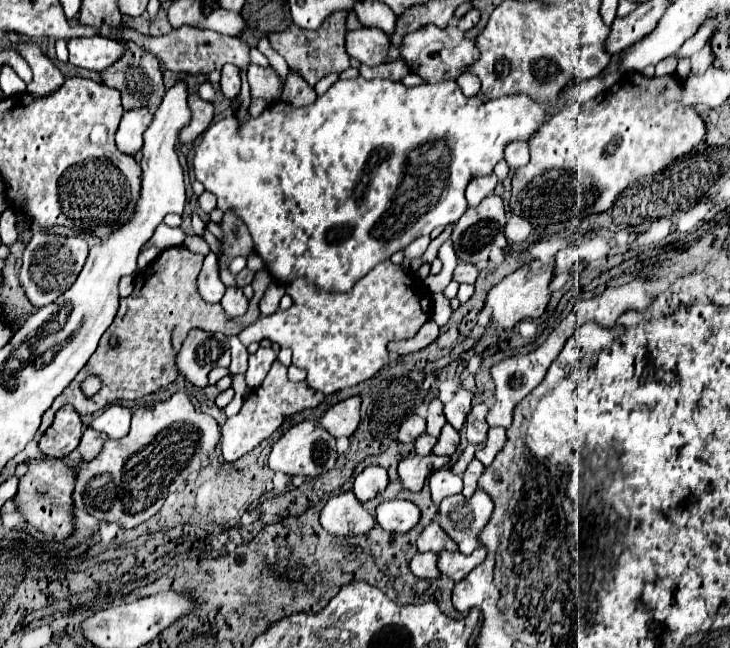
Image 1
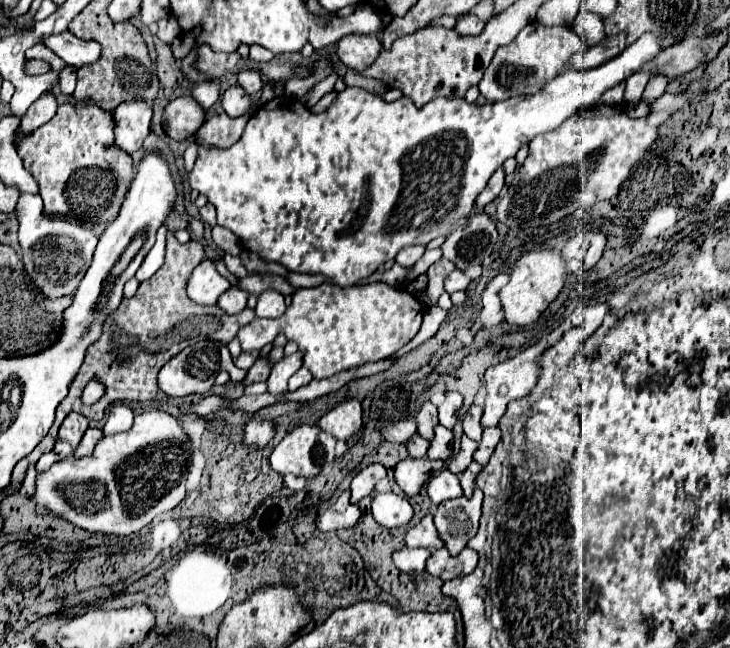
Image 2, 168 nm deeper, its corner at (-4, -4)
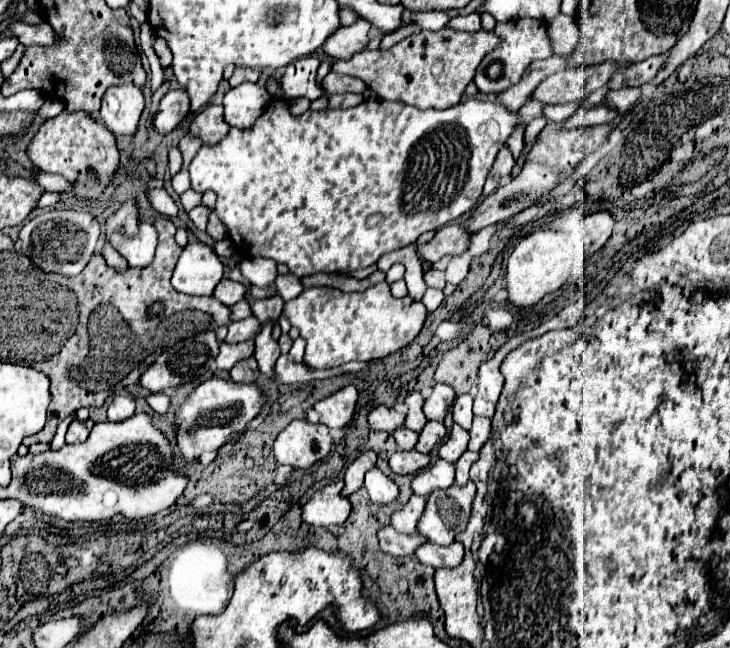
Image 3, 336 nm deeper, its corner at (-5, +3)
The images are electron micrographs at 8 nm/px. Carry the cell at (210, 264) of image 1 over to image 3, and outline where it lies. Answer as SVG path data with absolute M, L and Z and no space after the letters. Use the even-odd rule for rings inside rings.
M188 242L176 268L172 274L172 286L182 292L182 294L192 294L192 296L212 296L216 284L224 278L224 266L220 258L214 254L214 250L202 242Z

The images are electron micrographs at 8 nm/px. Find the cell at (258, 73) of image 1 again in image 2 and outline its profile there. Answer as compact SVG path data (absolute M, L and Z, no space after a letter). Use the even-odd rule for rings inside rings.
M247 69L239 71L239 75L237 75L237 85L241 85L249 95L259 93L261 87L263 87L261 75L259 75L257 71L247 71Z

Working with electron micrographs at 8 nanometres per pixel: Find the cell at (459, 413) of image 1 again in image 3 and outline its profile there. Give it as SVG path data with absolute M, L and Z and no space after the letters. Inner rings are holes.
M436 384L432 396L426 400L424 404L424 414L428 420L438 420L444 422L444 416L448 412L448 408L454 404L456 400L456 392L446 386L446 384Z

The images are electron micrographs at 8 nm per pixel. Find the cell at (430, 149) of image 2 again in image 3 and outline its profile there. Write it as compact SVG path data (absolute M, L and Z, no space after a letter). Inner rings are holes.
M274 98L270 102L270 106L266 108L266 112L258 118L258 122L254 122L252 128L248 128L248 130L232 128L230 134L218 146L202 146L190 164L190 180L192 180L192 188L196 192L206 192L206 190L216 192L218 202L216 202L214 212L228 228L228 236L230 236L238 254L272 258L278 264L286 264L290 268L290 272L296 274L298 278L318 274L318 272L342 272L342 270L354 272L354 270L372 266L374 262L378 262L378 258L382 254L398 250L402 246L408 246L408 244L416 242L420 234L424 234L428 230L438 230L446 222L456 220L458 216L472 210L482 194L482 186L486 182L486 176L488 176L498 152L508 142L514 128L518 124L528 126L534 118L542 118L546 106L548 104L532 98L524 106L520 106L518 110L510 110L498 100L482 102L476 98L468 98L468 100L462 100L456 106L446 108L446 110L432 108L432 110L422 112L410 104L404 104L404 102L374 100L374 102L362 102L362 104L346 108L346 110L344 108L338 108L338 110L326 108L326 110L318 110L318 112L306 110L304 114L294 116L290 112L290 104L284 98Z

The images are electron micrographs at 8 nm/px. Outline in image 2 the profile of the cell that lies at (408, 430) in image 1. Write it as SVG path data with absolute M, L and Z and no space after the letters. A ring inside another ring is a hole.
M411 418L400 419L397 422L387 421L387 423L391 423L391 425L379 429L379 431L381 431L383 439L391 441L391 443L407 443L417 431L417 425Z

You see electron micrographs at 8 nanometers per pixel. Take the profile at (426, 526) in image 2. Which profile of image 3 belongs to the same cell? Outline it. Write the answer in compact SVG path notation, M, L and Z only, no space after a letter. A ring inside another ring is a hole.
M412 496L410 502L392 516L392 526L402 534L418 534L418 522L424 514L426 498L424 496Z

